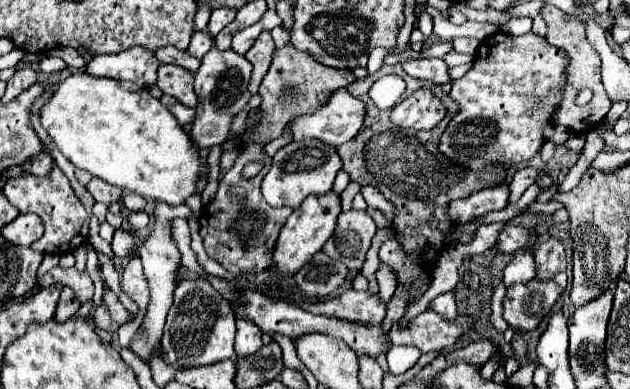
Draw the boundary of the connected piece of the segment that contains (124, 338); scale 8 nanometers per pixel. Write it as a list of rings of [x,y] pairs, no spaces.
[[[138,310],[134,322],[124,324],[119,328],[117,334],[120,345],[122,347],[128,347],[130,345],[130,342],[134,337],[136,330],[139,328],[140,324],[142,323],[143,317],[144,317],[144,312]]]

